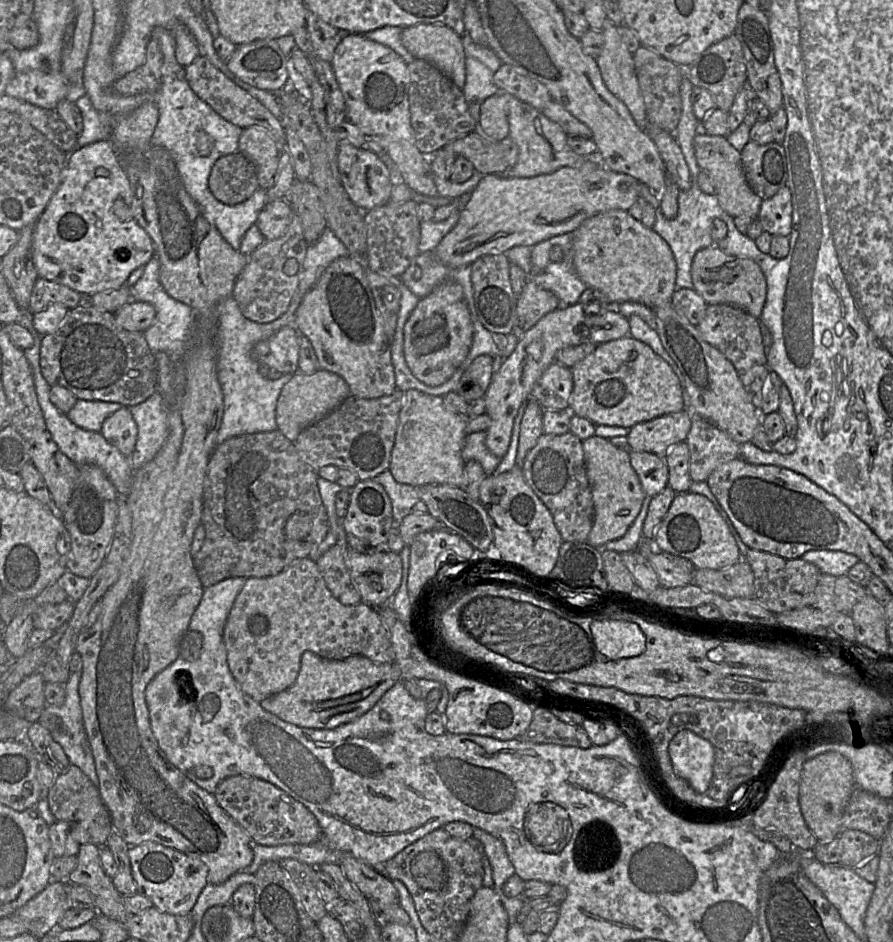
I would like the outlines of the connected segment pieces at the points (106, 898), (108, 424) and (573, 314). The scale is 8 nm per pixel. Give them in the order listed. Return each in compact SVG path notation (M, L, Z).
M95 844L80 845L78 864L67 878L67 882L88 888L95 899L95 909L99 915L107 916L125 925L131 915L116 890L112 878L101 865L101 847Z
M122 407L107 417L102 424L100 433L129 458L137 440L137 425L129 407Z
M577 302L560 306L543 316L521 338L512 354L497 366L490 385L484 395L486 414L491 424L486 430L486 446L500 459L506 454L512 435L515 417L524 402L528 402L536 381L556 361L557 353L565 347L585 342L602 344L629 335L628 318L620 314L615 307L606 307L590 313L583 303Z

